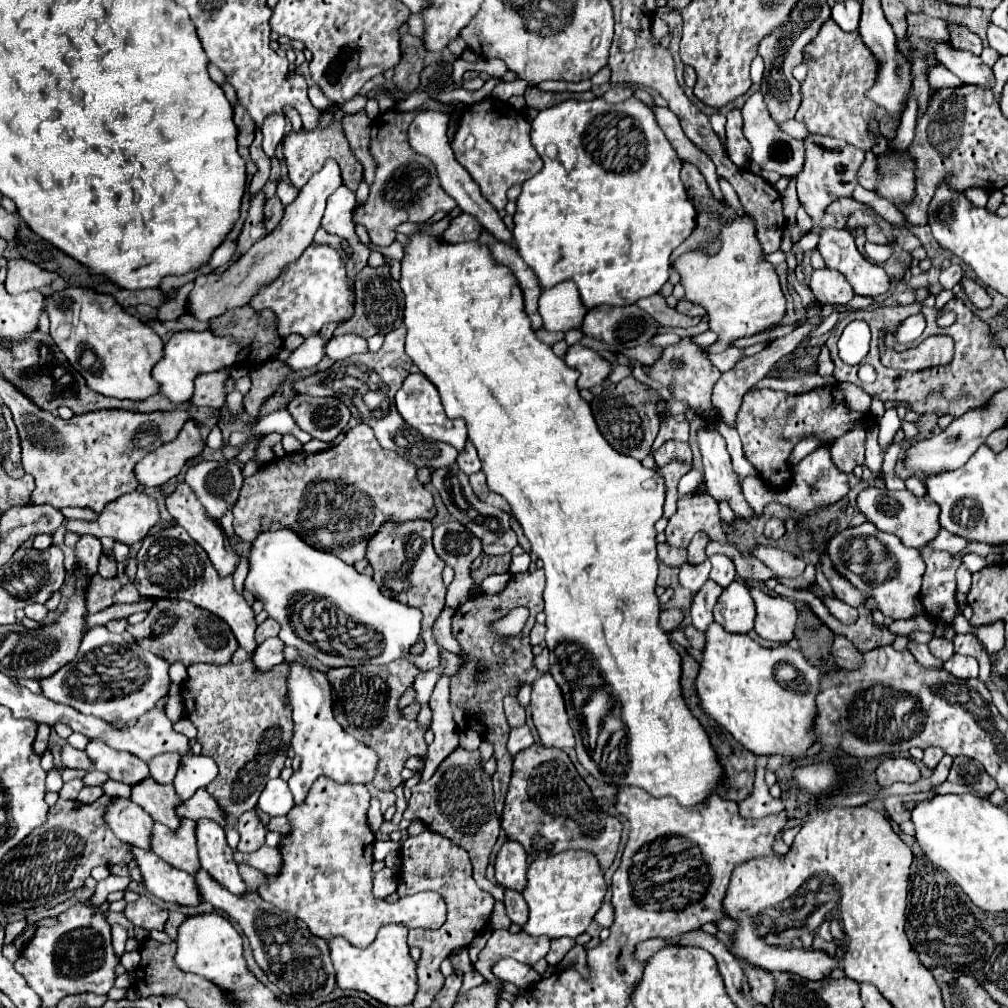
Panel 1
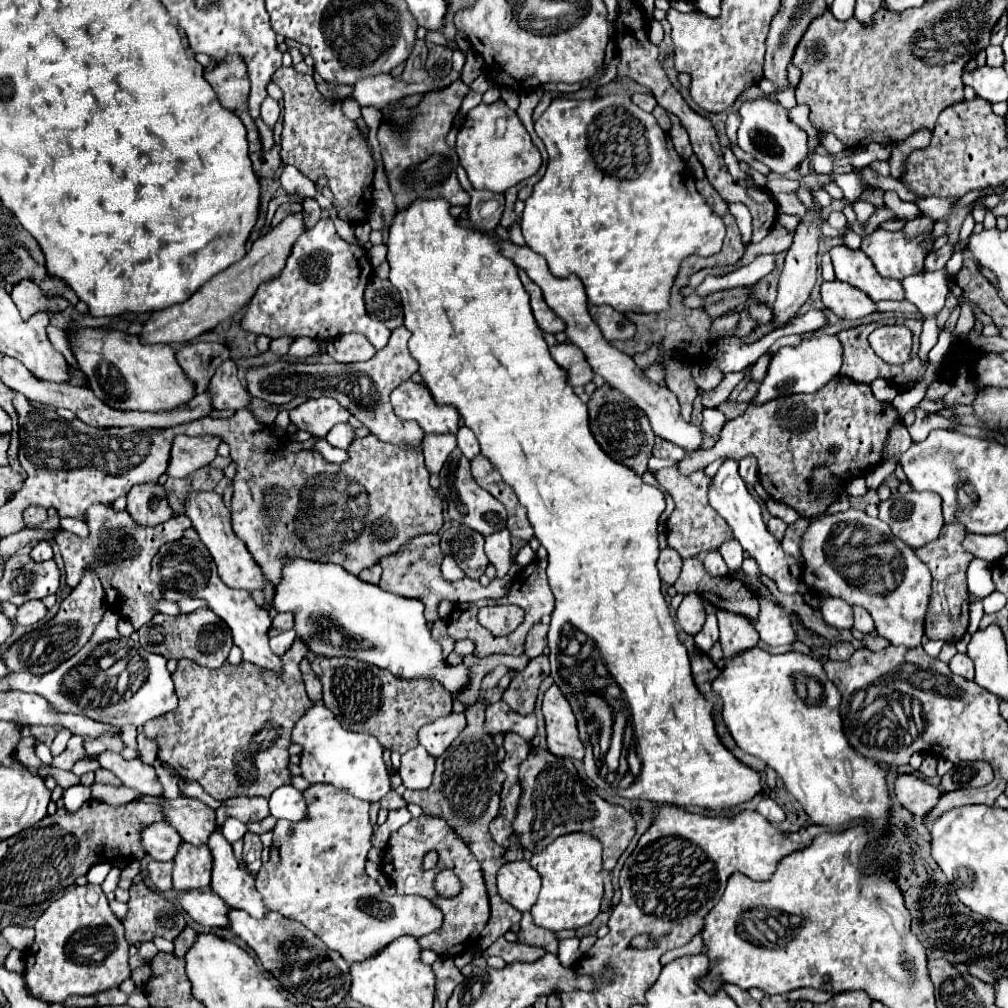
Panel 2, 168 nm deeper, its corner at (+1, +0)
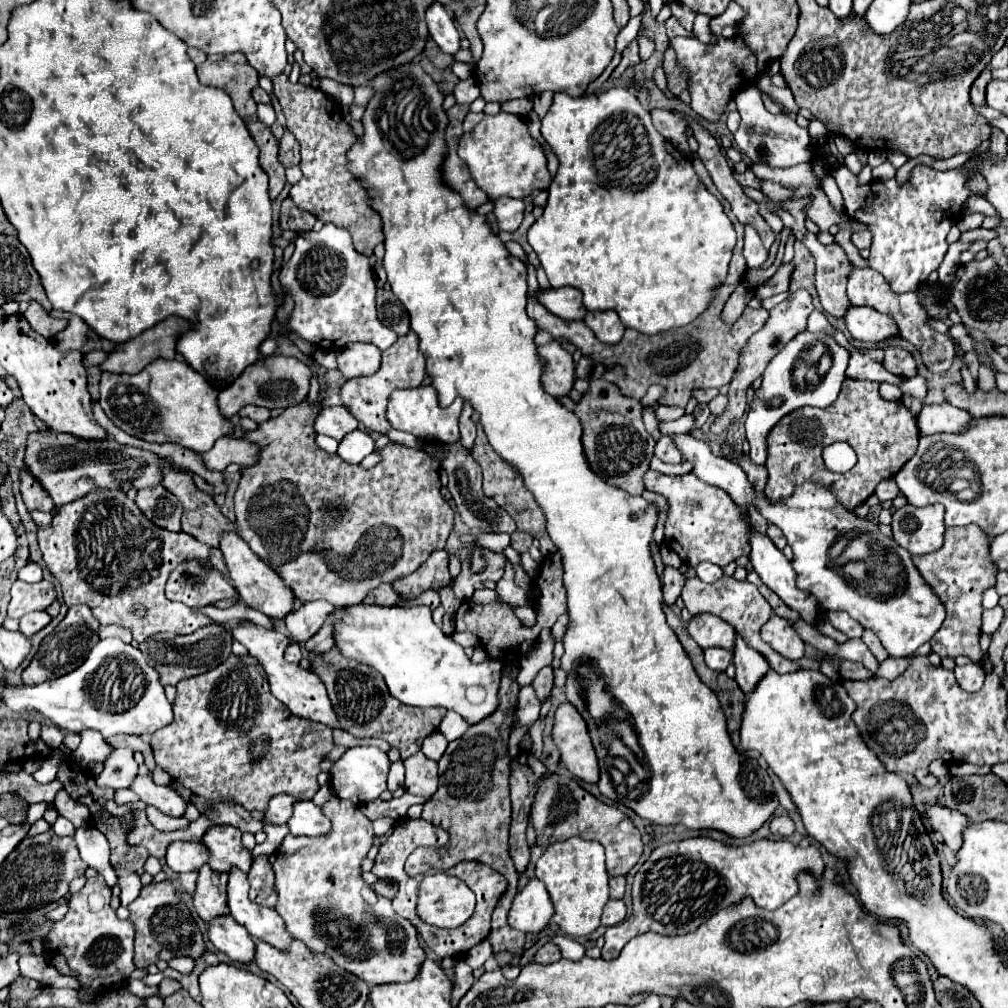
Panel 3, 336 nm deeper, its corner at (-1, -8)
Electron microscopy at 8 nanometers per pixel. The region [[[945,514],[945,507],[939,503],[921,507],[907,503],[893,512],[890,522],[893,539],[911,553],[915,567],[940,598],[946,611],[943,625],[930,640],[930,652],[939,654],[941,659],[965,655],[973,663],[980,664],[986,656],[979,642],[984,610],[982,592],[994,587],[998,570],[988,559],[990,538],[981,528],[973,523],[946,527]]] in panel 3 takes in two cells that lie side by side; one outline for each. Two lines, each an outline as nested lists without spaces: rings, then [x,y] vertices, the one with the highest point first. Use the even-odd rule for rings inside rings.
[[[907,503],[906,506],[893,512],[892,521],[890,522],[893,539],[899,546],[907,549],[912,557],[936,552],[941,548],[944,541],[944,532],[946,530],[945,514],[945,507],[939,503],[921,507]]]
[[[976,524],[967,526],[946,527],[944,541],[936,552],[912,557],[917,570],[925,582],[935,591],[946,611],[943,625],[931,638],[931,651],[942,658],[968,656],[973,662],[980,664],[986,653],[980,649],[980,633],[982,633],[981,615],[982,592],[996,584],[997,567],[988,559],[990,538]]]

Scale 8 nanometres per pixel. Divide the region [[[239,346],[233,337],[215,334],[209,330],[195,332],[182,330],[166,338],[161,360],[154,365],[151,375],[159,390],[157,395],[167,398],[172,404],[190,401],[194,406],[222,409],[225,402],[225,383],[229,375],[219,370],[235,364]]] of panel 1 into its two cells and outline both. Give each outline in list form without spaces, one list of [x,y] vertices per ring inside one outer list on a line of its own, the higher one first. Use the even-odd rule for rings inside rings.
[[[182,330],[171,337],[166,338],[161,360],[154,365],[151,375],[159,390],[157,395],[167,398],[172,404],[190,400],[194,392],[194,379],[198,374],[219,371],[224,367],[232,367],[235,364],[239,346],[233,337],[215,334],[209,330],[195,332],[194,330]]]
[[[220,371],[202,373],[194,379],[194,392],[190,402],[197,407],[222,409],[225,402],[225,383],[229,375]]]

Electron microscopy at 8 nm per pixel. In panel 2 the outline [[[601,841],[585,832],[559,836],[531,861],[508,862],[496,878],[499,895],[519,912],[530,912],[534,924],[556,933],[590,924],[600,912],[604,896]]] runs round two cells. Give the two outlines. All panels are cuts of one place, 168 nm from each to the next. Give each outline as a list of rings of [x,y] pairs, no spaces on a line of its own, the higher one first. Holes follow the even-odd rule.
[[[585,832],[559,836],[549,847],[533,854],[530,864],[542,879],[536,904],[530,911],[534,924],[556,933],[590,924],[600,912],[604,896],[601,841]]]
[[[525,860],[502,865],[496,878],[499,895],[519,912],[530,912],[536,904],[542,879]]]

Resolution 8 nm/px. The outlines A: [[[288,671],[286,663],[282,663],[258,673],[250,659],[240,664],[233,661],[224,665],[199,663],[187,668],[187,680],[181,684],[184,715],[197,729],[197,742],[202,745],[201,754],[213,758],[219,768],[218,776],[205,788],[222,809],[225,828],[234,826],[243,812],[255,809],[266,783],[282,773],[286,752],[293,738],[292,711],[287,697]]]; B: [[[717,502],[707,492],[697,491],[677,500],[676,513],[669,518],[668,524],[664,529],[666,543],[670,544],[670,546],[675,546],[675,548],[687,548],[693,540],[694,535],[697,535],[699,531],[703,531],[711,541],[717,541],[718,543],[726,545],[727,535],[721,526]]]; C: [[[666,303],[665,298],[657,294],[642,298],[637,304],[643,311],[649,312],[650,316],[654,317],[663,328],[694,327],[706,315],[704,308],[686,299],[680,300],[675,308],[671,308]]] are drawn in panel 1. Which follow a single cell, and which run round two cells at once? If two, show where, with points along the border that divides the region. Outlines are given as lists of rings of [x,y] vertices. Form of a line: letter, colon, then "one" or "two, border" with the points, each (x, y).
A: one
B: one
C: two, border (674, 309), (686, 315), (699, 316), (701, 318)

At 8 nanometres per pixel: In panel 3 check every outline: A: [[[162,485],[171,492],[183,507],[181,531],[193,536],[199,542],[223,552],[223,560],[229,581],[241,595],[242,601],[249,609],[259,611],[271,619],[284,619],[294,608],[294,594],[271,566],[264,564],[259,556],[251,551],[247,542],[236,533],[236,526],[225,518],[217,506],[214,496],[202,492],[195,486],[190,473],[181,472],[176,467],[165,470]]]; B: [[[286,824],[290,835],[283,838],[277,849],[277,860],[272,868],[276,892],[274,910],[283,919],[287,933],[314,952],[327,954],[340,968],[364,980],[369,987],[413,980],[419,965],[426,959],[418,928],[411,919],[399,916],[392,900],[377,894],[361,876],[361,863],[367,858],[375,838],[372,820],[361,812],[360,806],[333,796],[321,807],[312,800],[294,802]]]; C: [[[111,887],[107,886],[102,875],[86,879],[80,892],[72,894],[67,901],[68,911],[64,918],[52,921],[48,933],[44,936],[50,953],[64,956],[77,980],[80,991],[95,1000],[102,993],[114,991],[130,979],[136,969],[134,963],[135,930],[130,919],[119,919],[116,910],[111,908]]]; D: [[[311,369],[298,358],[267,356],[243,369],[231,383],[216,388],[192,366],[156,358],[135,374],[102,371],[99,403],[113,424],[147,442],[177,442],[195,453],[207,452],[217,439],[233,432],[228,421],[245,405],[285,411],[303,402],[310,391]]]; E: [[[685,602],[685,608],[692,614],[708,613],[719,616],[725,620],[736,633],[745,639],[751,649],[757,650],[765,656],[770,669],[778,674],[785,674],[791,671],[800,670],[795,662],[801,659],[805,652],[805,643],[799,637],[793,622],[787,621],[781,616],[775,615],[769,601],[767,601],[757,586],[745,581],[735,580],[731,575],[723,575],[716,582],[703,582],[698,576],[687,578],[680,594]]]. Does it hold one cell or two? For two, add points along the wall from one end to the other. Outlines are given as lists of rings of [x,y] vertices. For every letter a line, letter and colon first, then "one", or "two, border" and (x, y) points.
A: two, border (235, 531), (224, 529), (218, 535), (218, 547)
B: two, border (321, 807), (321, 812), (330, 823), (330, 827), (325, 833), (311, 836), (290, 835)
C: one
D: two, border (217, 388), (217, 406), (227, 419)
E: two, border (773, 613), (760, 628), (760, 637), (774, 651), (794, 661)

